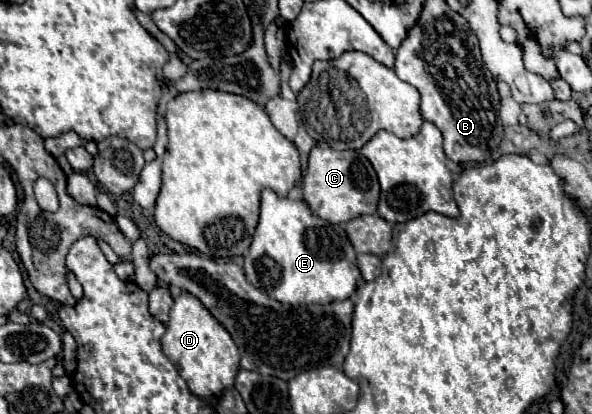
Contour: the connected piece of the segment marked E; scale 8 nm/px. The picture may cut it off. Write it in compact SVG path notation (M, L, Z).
M264 189L262 199L260 199L260 221L256 225L250 251L244 257L244 275L256 289L264 291L268 297L280 303L326 305L326 303L348 299L356 289L360 271L356 267L356 251L346 231L340 225L322 221L320 217L312 215L304 201L290 201L286 197L280 199L276 197L274 191Z

